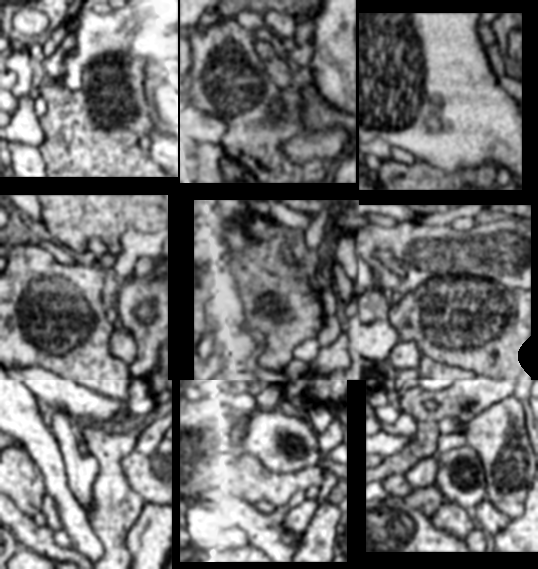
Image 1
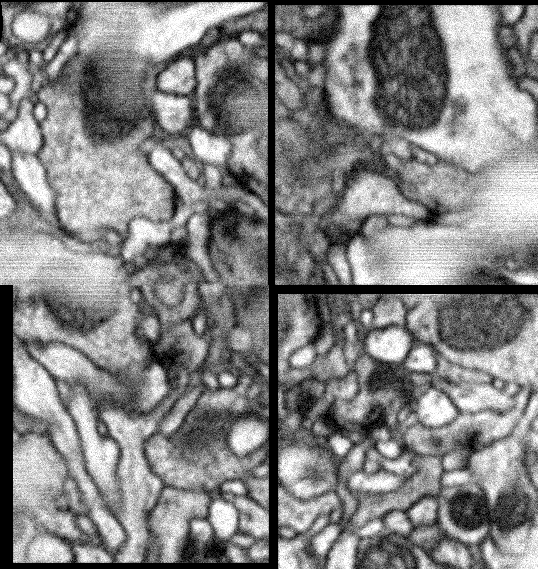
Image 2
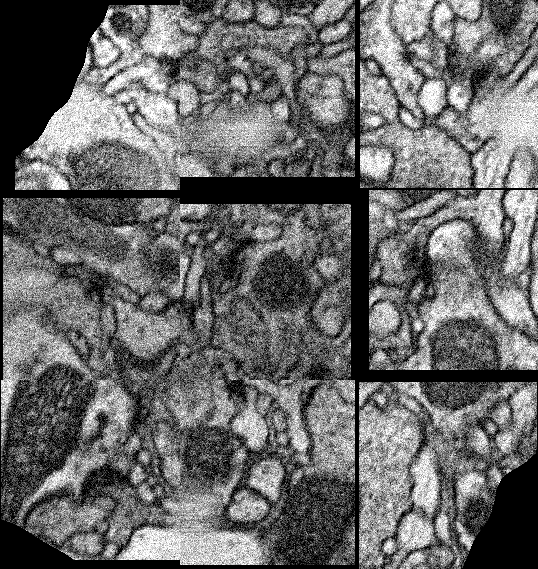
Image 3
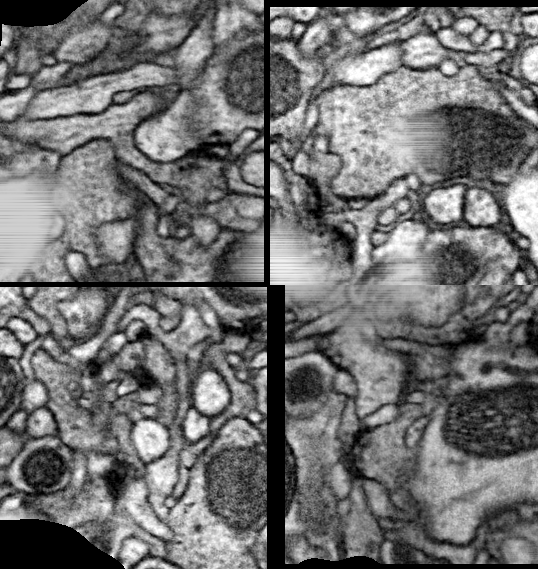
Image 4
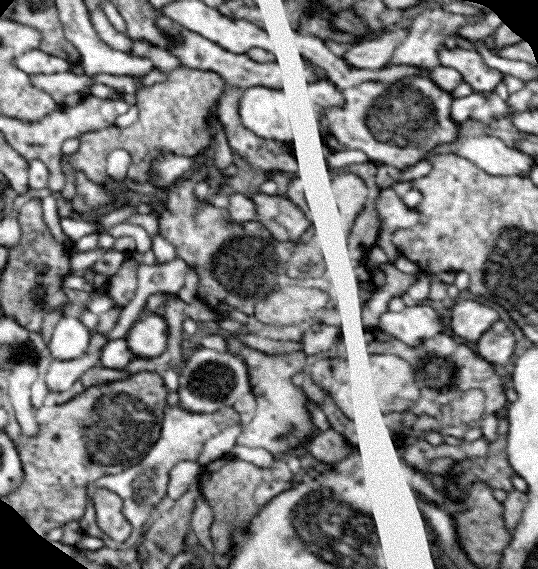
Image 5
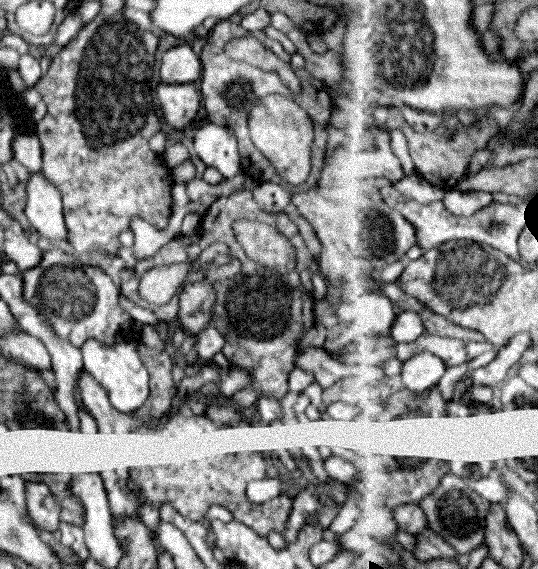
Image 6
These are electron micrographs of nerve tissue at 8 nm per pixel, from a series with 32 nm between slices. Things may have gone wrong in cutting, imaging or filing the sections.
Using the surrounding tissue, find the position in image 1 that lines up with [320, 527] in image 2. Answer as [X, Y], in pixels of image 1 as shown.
[298, 501]

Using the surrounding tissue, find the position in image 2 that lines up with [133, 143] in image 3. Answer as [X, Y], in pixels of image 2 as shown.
[479, 354]

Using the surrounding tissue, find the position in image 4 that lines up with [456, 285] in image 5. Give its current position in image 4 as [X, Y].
[410, 189]

